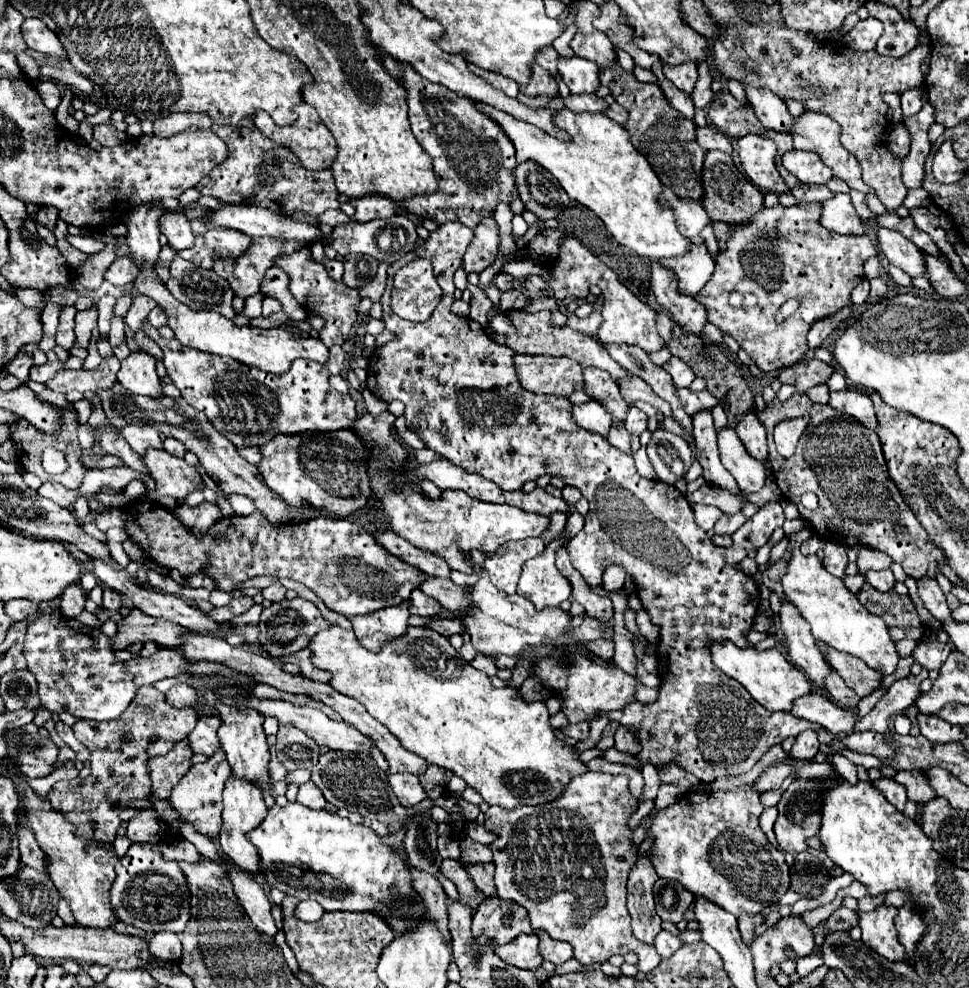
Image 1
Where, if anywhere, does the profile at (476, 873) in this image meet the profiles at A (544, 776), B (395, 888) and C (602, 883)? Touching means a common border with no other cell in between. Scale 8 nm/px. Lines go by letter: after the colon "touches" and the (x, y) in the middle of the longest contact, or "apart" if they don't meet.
A: apart
B: apart
C: touches (493, 878)

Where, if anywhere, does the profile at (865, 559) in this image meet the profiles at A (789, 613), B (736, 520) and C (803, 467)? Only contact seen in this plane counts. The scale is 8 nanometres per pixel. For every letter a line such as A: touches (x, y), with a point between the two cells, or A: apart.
A: apart
B: apart
C: touches (879, 550)

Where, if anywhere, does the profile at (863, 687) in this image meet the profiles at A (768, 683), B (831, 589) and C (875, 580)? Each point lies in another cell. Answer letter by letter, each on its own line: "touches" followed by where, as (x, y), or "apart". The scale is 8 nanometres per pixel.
A: apart
B: touches (857, 658)
C: apart

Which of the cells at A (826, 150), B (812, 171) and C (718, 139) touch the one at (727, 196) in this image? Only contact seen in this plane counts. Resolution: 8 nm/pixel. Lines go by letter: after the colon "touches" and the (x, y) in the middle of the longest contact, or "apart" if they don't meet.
A: apart
B: apart
C: touches (720, 151)

